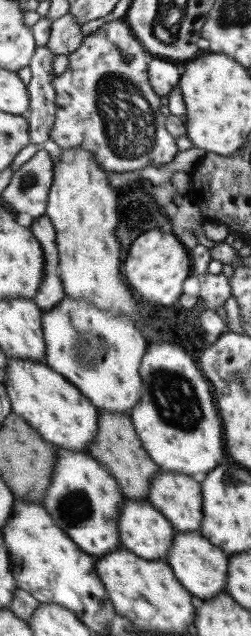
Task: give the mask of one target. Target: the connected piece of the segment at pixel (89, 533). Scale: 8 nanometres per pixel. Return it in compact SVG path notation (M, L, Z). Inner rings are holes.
M59 448L57 458L53 480L43 501L56 523L72 536L85 553L96 558L105 557L124 547L117 519L126 497L116 476L89 452Z

